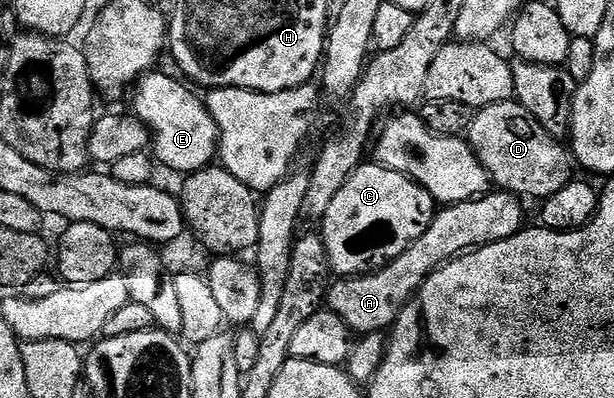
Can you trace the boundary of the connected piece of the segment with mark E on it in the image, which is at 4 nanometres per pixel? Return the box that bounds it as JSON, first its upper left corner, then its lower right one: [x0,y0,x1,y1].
[133,69,219,173]

